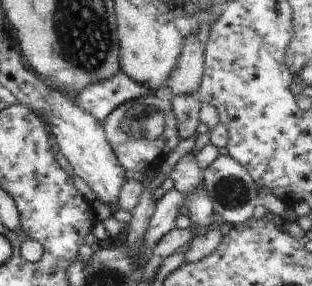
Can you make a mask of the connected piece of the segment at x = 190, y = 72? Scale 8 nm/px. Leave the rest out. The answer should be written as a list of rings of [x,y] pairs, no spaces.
[[[188,34],[185,41],[185,50],[181,54],[173,76],[167,82],[167,88],[176,96],[187,94],[198,95],[204,75],[204,49],[197,34]]]

